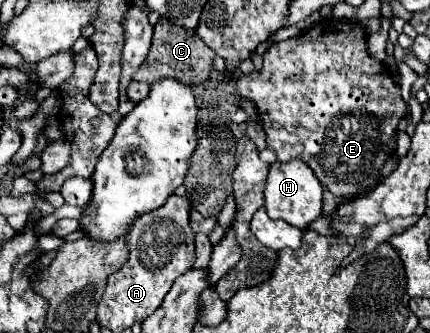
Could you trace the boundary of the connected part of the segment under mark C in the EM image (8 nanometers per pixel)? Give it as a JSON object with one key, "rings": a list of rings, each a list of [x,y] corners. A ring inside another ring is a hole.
{"rings":[[[160,19],[154,25],[154,37],[152,37],[152,47],[150,53],[140,65],[140,69],[132,75],[132,81],[144,81],[144,83],[154,83],[160,79],[178,79],[186,85],[200,85],[210,79],[210,63],[216,57],[216,53],[204,45],[204,41],[192,31],[192,29],[182,29],[176,25],[170,25],[166,19]]]}

